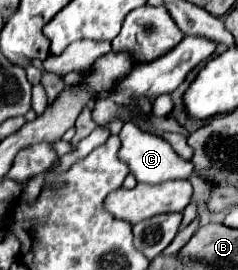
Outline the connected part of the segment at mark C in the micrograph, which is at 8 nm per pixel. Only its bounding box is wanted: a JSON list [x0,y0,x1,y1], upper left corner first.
[119,121,193,183]

